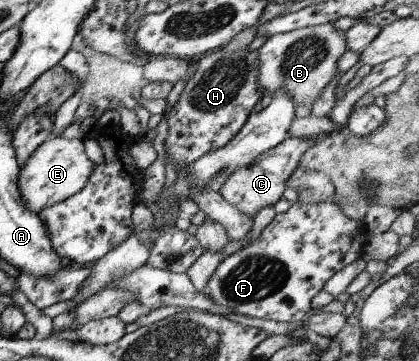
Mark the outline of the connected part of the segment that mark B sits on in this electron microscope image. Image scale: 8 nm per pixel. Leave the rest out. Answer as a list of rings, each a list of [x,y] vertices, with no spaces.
[[[332,22],[274,34],[269,36],[266,42],[256,51],[256,58],[258,58],[258,62],[256,62],[258,64],[258,68],[256,68],[256,84],[262,88],[262,94],[272,94],[272,92],[282,88],[282,90],[288,92],[288,96],[292,98],[295,106],[302,104],[309,110],[318,99],[321,90],[334,77],[336,63],[345,51],[348,51],[345,34],[336,31]]]

